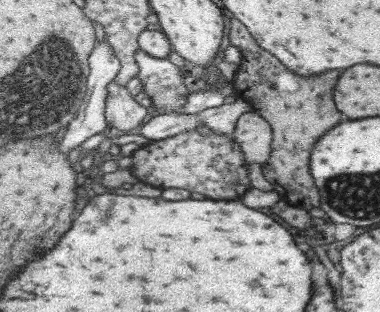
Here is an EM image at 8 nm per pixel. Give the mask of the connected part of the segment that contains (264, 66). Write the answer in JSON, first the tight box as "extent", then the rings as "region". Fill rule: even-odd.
{"extent":[226,17,348,209],"region":[[[236,17],[229,20],[226,40],[226,43],[236,46],[242,54],[232,80],[236,89],[235,97],[253,103],[254,111],[261,113],[273,125],[273,152],[263,164],[266,179],[273,183],[280,197],[288,203],[307,209],[321,208],[321,189],[314,180],[310,157],[320,137],[348,119],[342,111],[338,111],[334,101],[334,91],[342,71],[330,71],[320,77],[302,77],[292,73],[272,53],[260,47],[246,25]]]}

